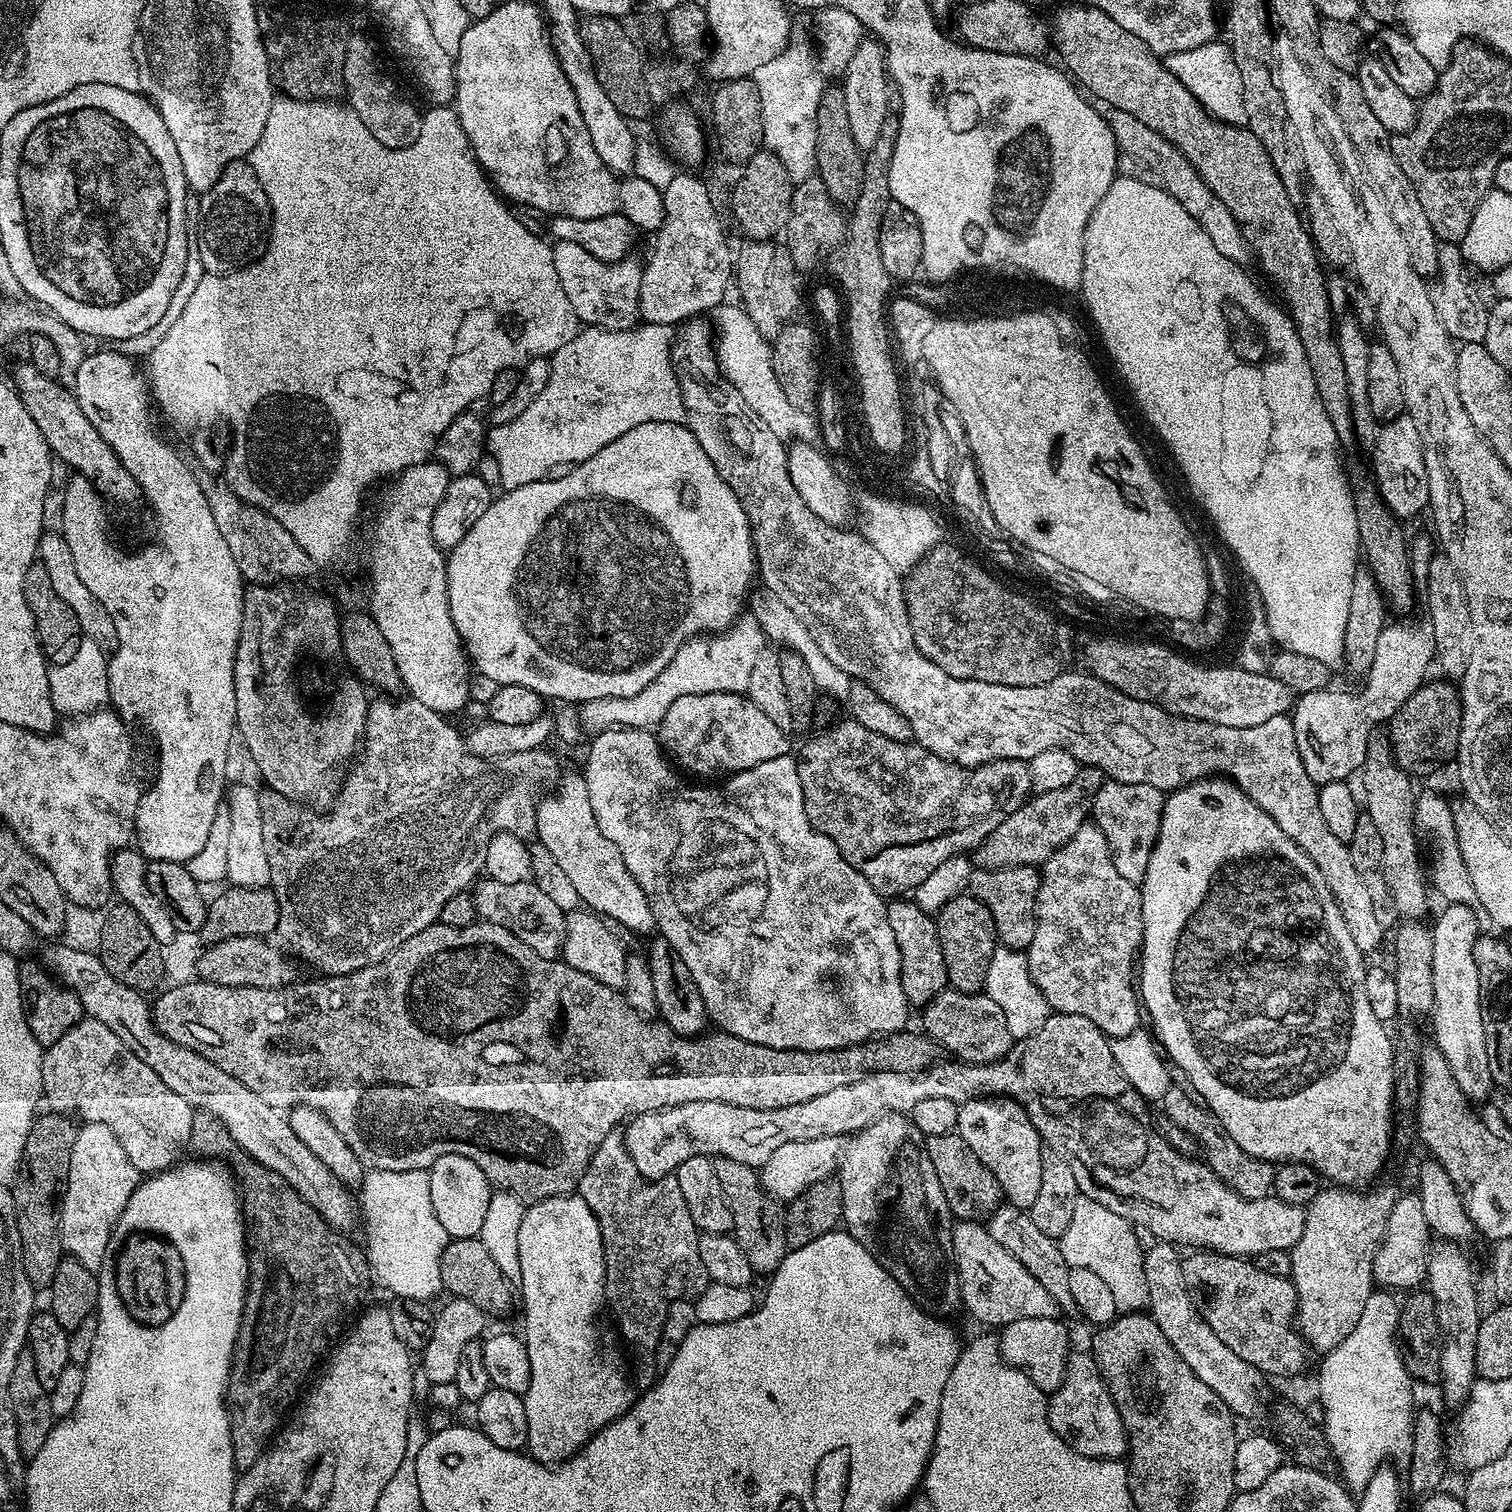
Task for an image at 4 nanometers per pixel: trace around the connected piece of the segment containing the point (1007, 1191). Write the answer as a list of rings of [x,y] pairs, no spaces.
[[[983,1096],[960,1105],[956,1132],[978,1154],[978,1162],[998,1178],[1007,1203],[1030,1210],[1042,1190],[1042,1154],[1046,1151],[1026,1110],[1008,1096]]]

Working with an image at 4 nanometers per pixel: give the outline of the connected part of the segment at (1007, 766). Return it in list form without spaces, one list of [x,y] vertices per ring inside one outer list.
[[[845,718],[841,724],[836,724],[826,732],[818,733],[813,740],[806,741],[801,746],[800,752],[798,751],[796,765],[798,766],[798,782],[802,782],[806,818],[810,818],[810,822],[817,830],[836,843],[838,850],[846,858],[846,862],[850,862],[850,866],[854,866],[854,870],[858,870],[858,874],[862,874],[866,882],[874,886],[878,895],[885,898],[900,898],[911,893],[922,882],[926,882],[926,877],[936,867],[942,866],[946,858],[975,849],[992,831],[998,829],[999,823],[1004,822],[1008,816],[1023,806],[1033,791],[1032,775],[1025,761],[996,760],[993,764],[981,764],[979,768],[962,768],[941,757],[933,756],[928,749],[918,743],[891,740],[882,734],[874,734],[874,730],[866,730],[866,726],[862,726],[857,720],[851,718]]]

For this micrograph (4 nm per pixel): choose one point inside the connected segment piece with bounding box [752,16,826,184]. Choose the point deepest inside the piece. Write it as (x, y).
(791, 85)

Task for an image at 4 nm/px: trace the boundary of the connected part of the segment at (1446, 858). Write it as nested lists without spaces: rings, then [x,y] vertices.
[[[1421,791],[1416,797],[1416,827],[1432,839],[1432,868],[1430,864],[1430,884],[1445,897],[1450,904],[1470,906],[1474,910],[1474,918],[1478,918],[1481,930],[1493,927],[1490,914],[1478,902],[1478,894],[1474,894],[1474,882],[1470,882],[1470,874],[1466,871],[1466,862],[1462,862],[1462,850],[1458,850],[1458,834],[1454,830],[1454,814],[1449,797],[1439,796],[1436,792]]]

